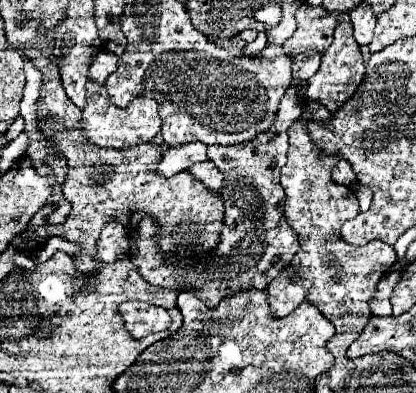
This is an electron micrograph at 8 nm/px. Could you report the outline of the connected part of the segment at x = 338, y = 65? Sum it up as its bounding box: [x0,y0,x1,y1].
[305,20,365,112]

